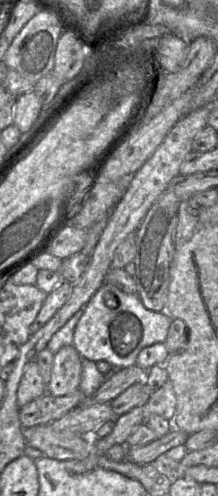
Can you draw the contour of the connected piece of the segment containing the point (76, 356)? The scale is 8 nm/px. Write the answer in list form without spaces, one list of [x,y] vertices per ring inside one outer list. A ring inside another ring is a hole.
[[[74,346],[60,348],[53,359],[50,382],[47,393],[55,396],[66,396],[79,390],[81,381],[81,356]]]

